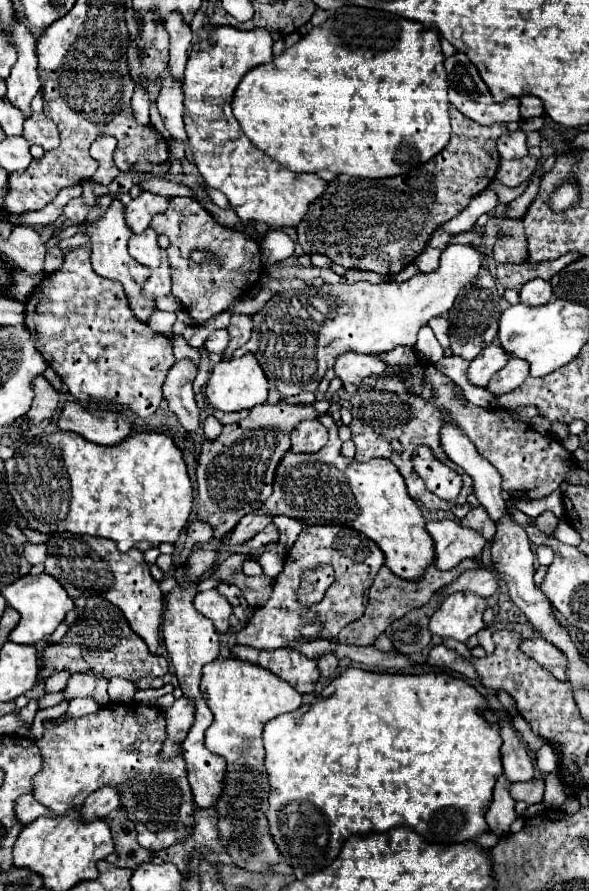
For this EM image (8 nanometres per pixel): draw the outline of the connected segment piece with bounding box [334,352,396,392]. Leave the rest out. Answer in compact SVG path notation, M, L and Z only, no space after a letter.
M344 352L334 362L334 372L344 382L344 386L346 386L348 392L356 392L356 388L360 386L360 382L366 376L372 376L372 374L392 374L396 370L388 368L378 356Z

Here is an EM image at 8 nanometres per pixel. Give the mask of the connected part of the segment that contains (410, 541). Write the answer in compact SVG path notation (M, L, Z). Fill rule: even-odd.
M318 414L318 422L330 432L328 444L320 452L286 452L276 468L274 492L262 504L262 510L272 516L284 514L306 526L334 524L358 530L378 544L386 556L386 566L396 576L416 580L422 576L426 564L432 564L434 548L424 528L424 516L410 498L402 474L388 458L372 458L368 462L346 460L340 452L342 440L338 438L338 426L332 414Z

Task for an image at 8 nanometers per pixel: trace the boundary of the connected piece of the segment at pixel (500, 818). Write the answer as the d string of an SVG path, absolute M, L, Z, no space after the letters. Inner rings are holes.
M502 774L502 776L498 776L498 782L494 786L494 798L486 812L486 822L488 822L490 830L496 832L498 836L504 836L508 832L510 824L516 820L514 804L516 804L516 800L510 796L510 780Z

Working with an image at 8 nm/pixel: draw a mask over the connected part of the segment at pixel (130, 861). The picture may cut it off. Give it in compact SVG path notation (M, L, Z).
M116 808L114 812L110 812L110 816L106 816L106 822L110 824L114 838L114 852L106 858L108 862L120 868L134 870L140 864L152 860L154 854L138 844L138 832L134 828L134 822L128 820L124 808Z

